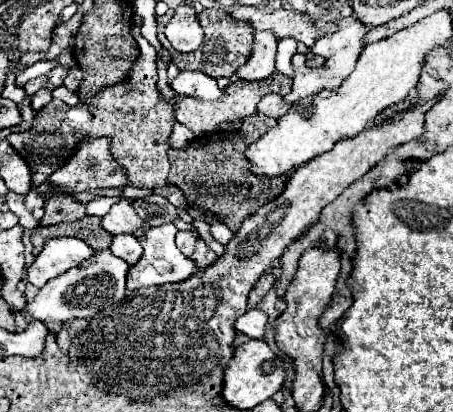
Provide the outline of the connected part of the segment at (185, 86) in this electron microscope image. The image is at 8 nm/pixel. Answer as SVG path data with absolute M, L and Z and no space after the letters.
M181 70L173 80L173 90L181 96L197 96L203 100L215 100L221 96L217 80L199 70Z

